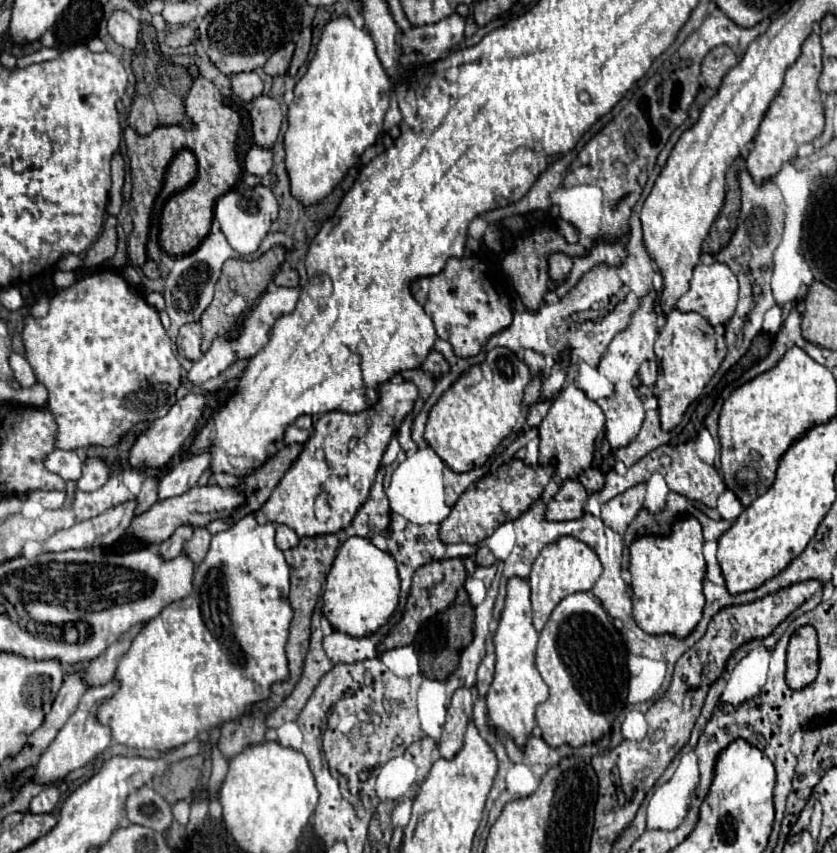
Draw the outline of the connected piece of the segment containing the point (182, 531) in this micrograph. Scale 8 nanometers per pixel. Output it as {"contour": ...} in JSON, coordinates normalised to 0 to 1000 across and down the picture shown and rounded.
{"contour":[[[214,618],[200,634],[195,634],[195,637],[190,639],[190,644],[188,644],[190,651],[192,651],[197,658],[214,653],[214,651],[219,648],[219,639],[228,632],[228,627],[231,627],[231,618]]]}

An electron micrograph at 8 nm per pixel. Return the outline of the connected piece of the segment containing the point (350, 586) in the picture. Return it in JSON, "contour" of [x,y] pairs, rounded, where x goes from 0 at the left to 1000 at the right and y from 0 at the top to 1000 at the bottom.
{"contour":[[[417,630],[403,646],[398,665],[391,674],[391,686],[386,693],[386,721],[400,740],[424,749],[440,747],[470,723],[477,712],[477,695],[479,679],[472,665],[472,655],[434,630]]]}

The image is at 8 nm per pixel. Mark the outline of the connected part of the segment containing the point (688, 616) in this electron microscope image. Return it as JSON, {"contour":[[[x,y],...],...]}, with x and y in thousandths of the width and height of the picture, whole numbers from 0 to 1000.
{"contour":[[[821,606],[806,613],[804,625],[795,632],[766,630],[754,639],[754,693],[756,723],[775,744],[811,744],[818,749],[840,723],[840,679],[845,658],[840,653],[838,613]]]}

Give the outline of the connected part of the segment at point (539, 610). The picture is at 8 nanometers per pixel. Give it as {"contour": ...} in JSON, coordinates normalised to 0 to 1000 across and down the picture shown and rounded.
{"contour":[[[670,630],[668,634],[654,639],[639,655],[632,686],[634,686],[634,707],[637,707],[637,735],[646,740],[658,721],[658,716],[665,712],[670,702],[675,702],[682,695],[689,693],[706,693],[711,681],[718,674],[718,660],[713,651],[694,634],[685,630]]]}

